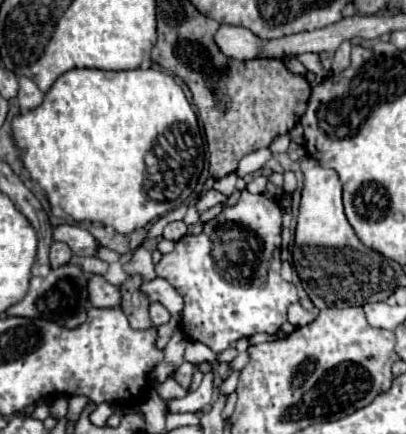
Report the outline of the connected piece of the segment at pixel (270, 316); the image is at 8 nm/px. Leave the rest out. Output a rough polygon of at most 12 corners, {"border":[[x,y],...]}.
{"border":[[243,190],[155,266],[213,352],[299,298],[277,200]]}

